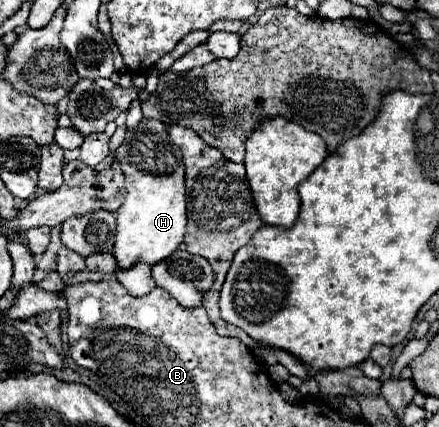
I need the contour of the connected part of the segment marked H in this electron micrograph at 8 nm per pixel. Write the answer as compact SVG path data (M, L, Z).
M143 117L137 127L127 129L125 141L117 149L117 161L121 161L127 195L117 209L113 255L119 267L133 267L137 261L159 263L179 249L186 233L185 165L181 149L171 141L167 125Z

